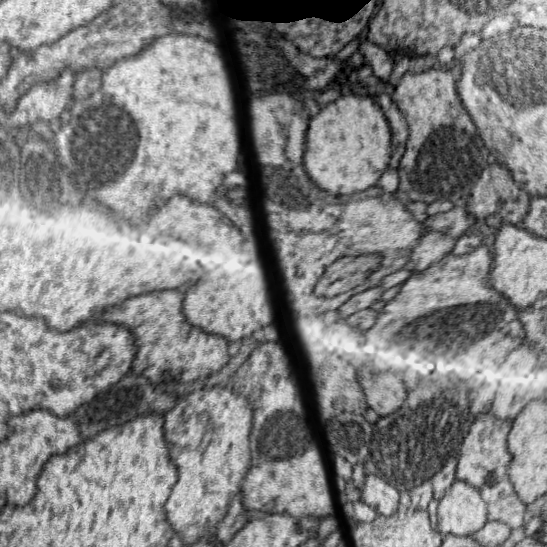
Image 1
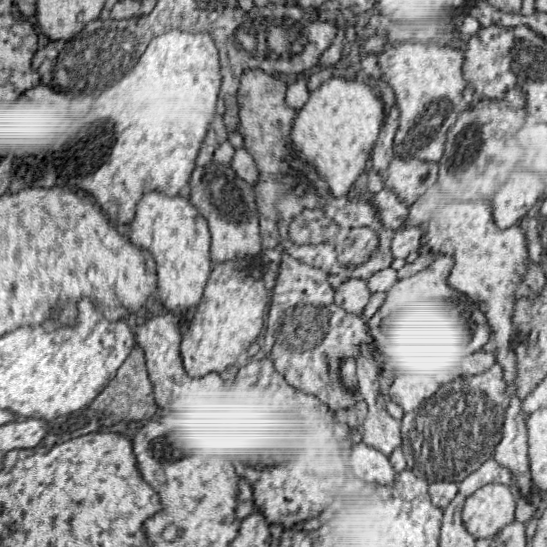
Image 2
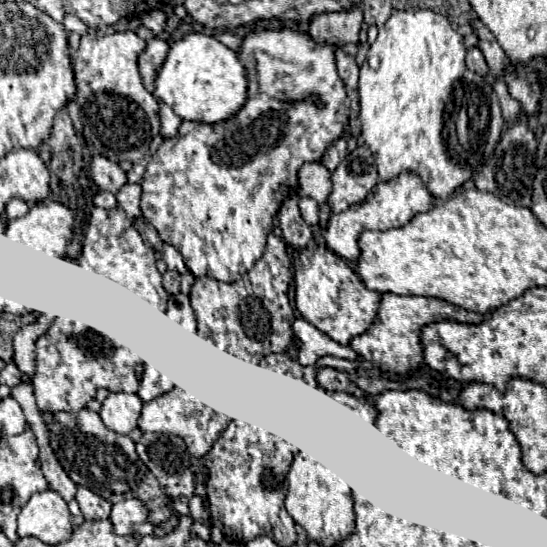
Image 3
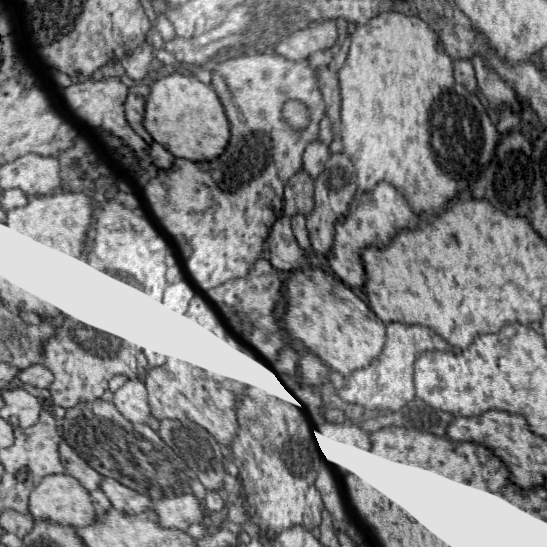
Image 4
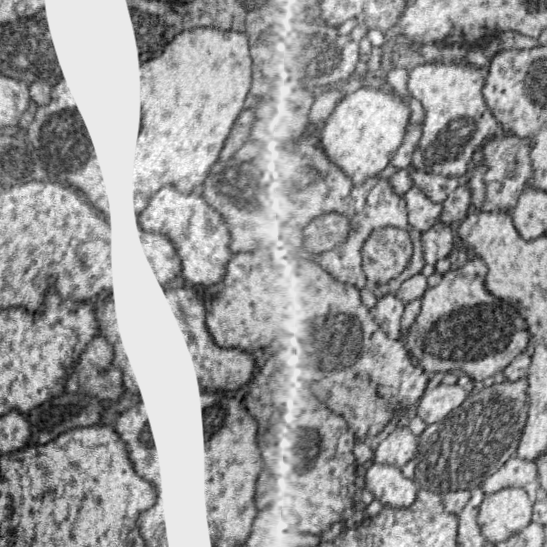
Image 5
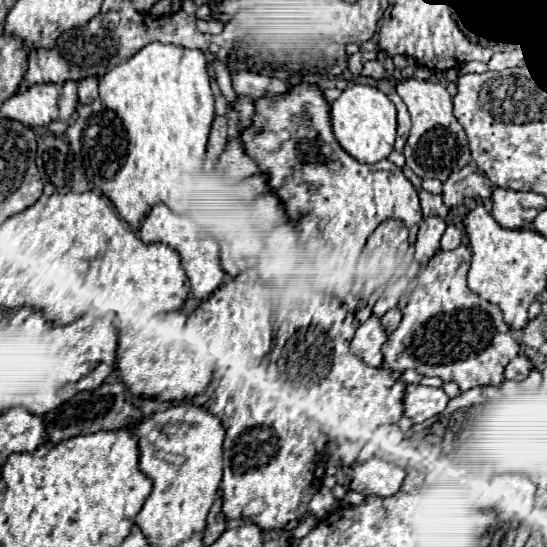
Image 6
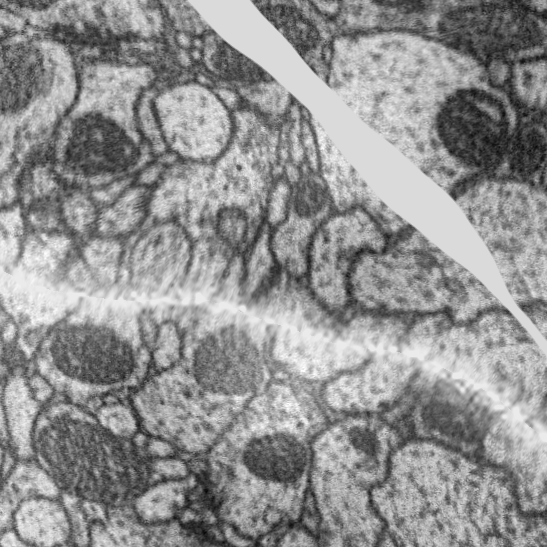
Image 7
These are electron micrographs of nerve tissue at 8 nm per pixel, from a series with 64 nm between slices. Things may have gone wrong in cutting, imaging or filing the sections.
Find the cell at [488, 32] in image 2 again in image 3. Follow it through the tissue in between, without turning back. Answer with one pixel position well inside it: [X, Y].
[13, 66]

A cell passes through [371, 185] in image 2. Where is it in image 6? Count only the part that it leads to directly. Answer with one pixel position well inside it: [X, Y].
[414, 180]

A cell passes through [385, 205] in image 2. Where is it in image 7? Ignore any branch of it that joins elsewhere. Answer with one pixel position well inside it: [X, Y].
[125, 216]

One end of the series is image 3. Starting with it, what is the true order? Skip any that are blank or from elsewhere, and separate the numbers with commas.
3, 4, 1, 6, 7, 5, 2

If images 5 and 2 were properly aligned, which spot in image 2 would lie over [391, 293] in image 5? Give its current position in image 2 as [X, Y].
[361, 285]

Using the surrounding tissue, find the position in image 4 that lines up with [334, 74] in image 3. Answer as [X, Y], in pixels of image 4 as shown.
[308, 80]

